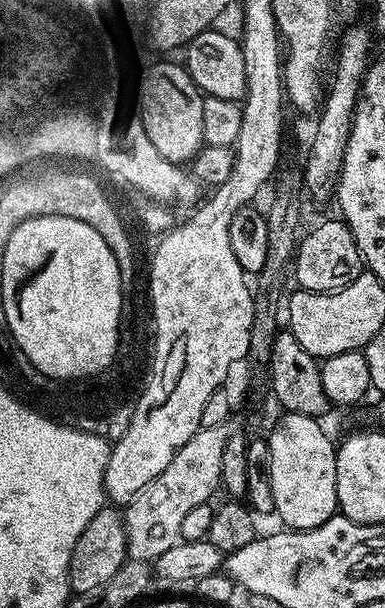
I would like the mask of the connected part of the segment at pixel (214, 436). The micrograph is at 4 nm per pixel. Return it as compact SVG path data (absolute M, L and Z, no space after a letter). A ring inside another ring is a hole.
M201 428L192 435L190 442L176 450L170 466L154 478L154 482L145 484L143 490L136 495L123 509L124 533L128 547L127 559L155 562L159 556L166 554L170 546L180 540L182 522L186 513L194 510L194 506L209 503L216 488L221 487L220 467L222 454L228 441L229 429Z

